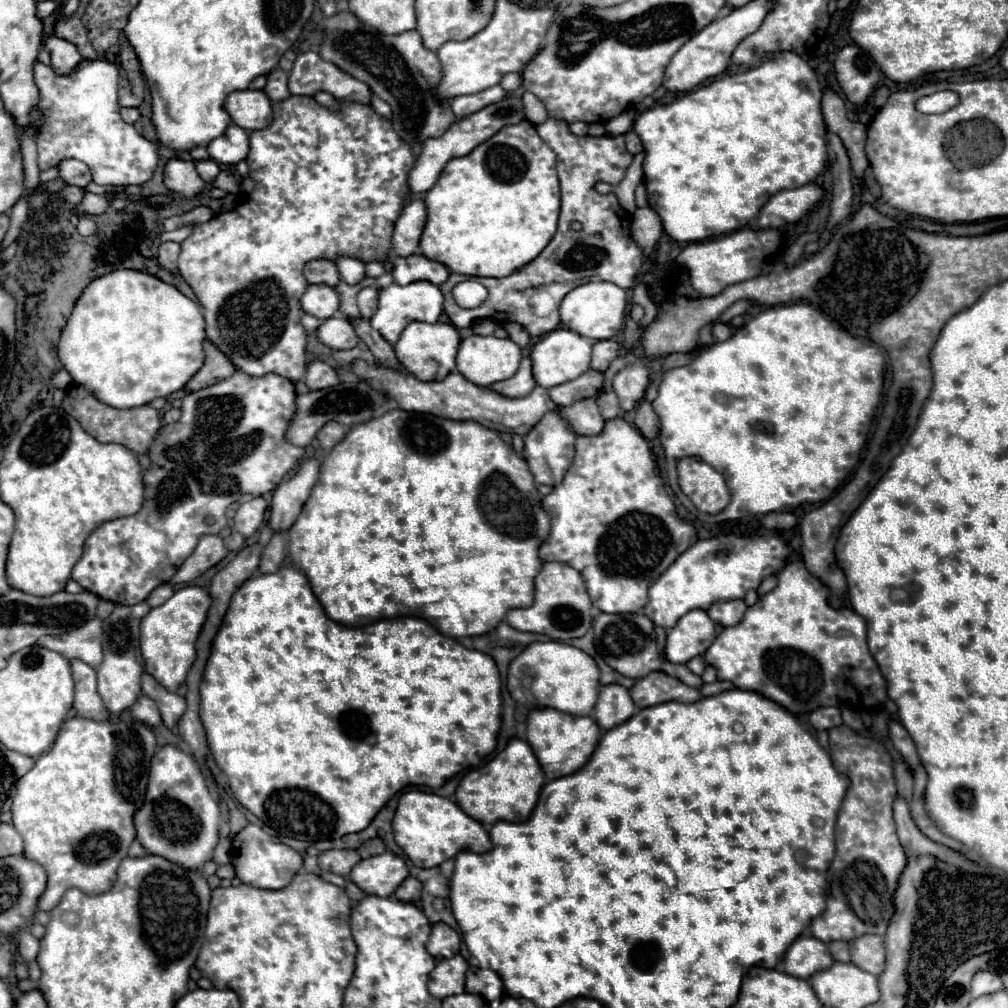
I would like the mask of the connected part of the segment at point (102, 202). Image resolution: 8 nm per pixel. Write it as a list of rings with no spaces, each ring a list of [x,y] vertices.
[[[86,194],[84,200],[78,204],[78,208],[86,214],[102,214],[108,208],[110,198],[100,198],[98,194]]]

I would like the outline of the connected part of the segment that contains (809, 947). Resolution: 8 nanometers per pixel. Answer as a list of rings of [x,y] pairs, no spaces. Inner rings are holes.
[[[800,936],[784,956],[784,972],[800,978],[810,978],[814,972],[830,968],[832,964],[828,946],[814,936]]]

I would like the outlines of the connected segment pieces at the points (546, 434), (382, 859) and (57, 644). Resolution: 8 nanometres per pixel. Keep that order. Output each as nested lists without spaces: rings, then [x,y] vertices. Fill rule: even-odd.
[[[548,412],[524,436],[524,460],[528,462],[536,484],[548,484],[548,486],[560,484],[560,480],[564,478],[564,474],[574,458],[574,440],[576,440],[576,434],[566,428],[566,424],[558,412]]]
[[[388,850],[384,854],[360,860],[350,872],[350,880],[360,890],[380,898],[392,896],[404,878],[408,878],[404,860]]]
[[[94,618],[64,636],[42,636],[38,646],[56,650],[66,658],[80,658],[96,668],[102,662],[102,620]]]

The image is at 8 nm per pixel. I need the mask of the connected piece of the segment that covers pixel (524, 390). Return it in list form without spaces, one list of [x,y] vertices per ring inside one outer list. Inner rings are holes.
[[[530,356],[522,358],[520,368],[512,378],[496,382],[490,388],[504,394],[504,396],[510,396],[510,398],[528,396],[528,392],[532,392],[532,388],[536,388],[536,380],[532,376],[532,360],[530,360]]]

